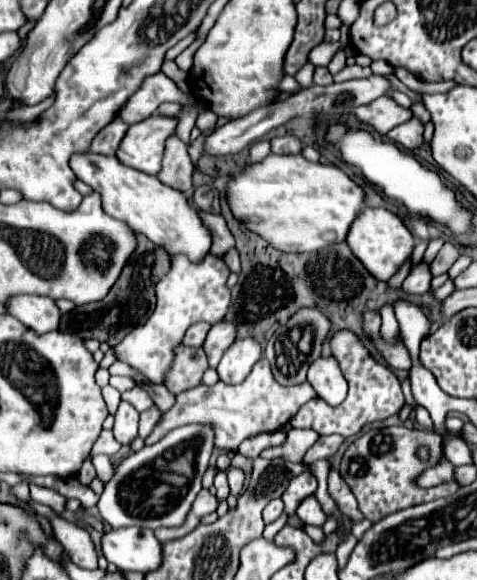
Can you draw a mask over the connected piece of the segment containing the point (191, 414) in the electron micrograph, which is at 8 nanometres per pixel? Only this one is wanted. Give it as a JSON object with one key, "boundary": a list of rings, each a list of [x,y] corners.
{"boundary":[[[261,358],[241,384],[233,386],[219,380],[213,386],[199,384],[193,390],[185,390],[177,394],[173,408],[155,426],[153,434],[145,440],[145,444],[155,444],[163,436],[167,436],[171,430],[185,424],[209,424],[215,432],[217,448],[237,450],[239,444],[251,436],[257,436],[261,432],[281,430],[297,414],[297,410],[313,398],[317,398],[317,392],[313,390],[309,382],[303,382],[299,386],[281,386],[269,368],[269,362]]]}

